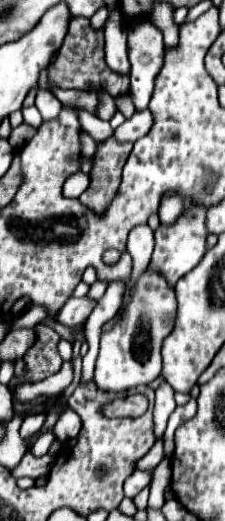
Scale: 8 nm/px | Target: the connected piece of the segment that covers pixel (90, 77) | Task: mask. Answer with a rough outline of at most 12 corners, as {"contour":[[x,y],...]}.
{"contour":[[72,19],[48,67],[58,87],[128,95],[128,75],[104,61],[104,29]]}

